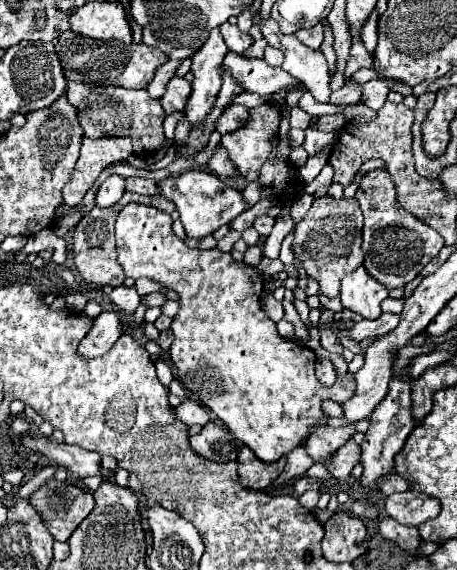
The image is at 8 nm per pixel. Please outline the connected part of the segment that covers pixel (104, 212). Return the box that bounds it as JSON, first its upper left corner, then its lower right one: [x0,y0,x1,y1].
[73,193,175,287]

